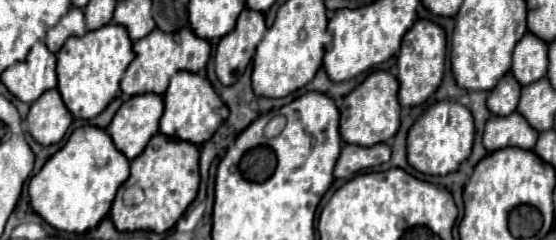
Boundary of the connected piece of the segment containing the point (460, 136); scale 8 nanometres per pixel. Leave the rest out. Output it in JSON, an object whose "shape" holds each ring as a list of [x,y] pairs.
{"shape":[[[438,100],[412,124],[408,132],[408,162],[422,174],[444,176],[458,170],[460,162],[472,152],[474,118],[466,106],[456,100]]]}

